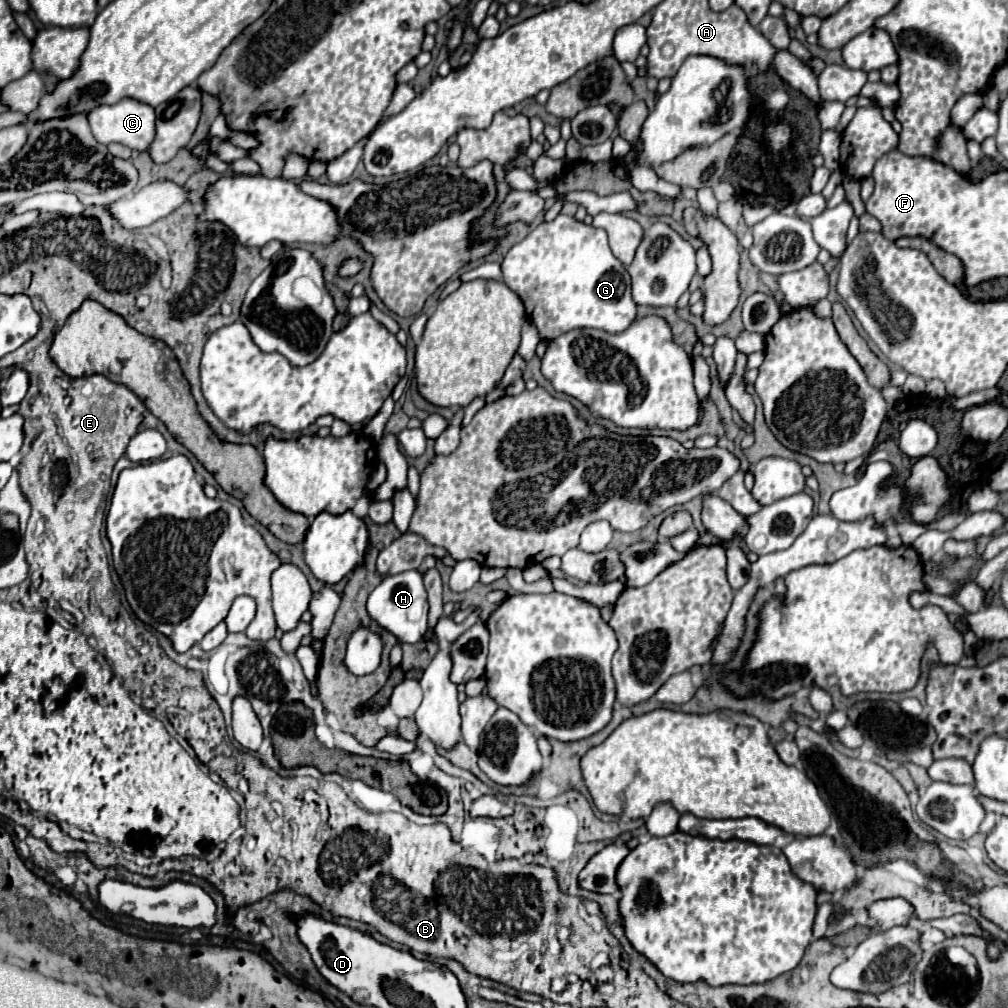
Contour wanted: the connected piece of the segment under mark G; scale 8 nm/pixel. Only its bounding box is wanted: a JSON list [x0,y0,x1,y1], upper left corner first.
[502,214,636,342]

